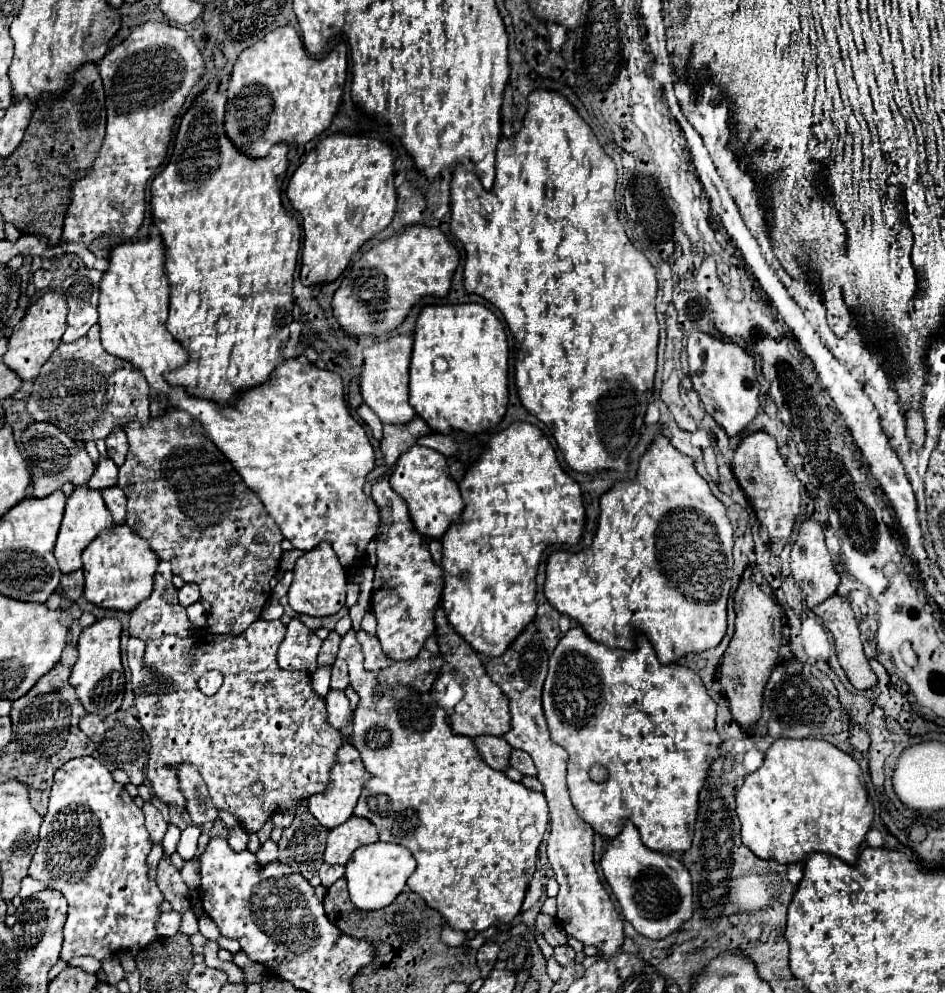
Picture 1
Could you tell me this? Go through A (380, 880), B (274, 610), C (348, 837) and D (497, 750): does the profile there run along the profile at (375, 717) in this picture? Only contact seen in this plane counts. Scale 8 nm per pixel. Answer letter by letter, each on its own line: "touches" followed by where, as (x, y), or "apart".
A: touches (408, 850)
B: apart
C: touches (370, 822)
D: touches (482, 758)

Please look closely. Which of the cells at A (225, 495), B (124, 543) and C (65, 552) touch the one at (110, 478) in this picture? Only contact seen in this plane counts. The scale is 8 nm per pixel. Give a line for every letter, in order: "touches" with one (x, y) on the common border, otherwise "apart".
A: touches (117, 476)
B: apart
C: touches (93, 488)

